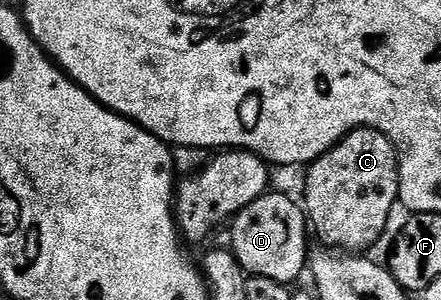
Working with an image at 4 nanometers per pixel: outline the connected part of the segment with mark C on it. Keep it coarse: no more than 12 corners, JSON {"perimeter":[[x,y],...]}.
{"perimeter":[[354,129],[307,169],[310,228],[367,251],[399,200],[399,152]]}

